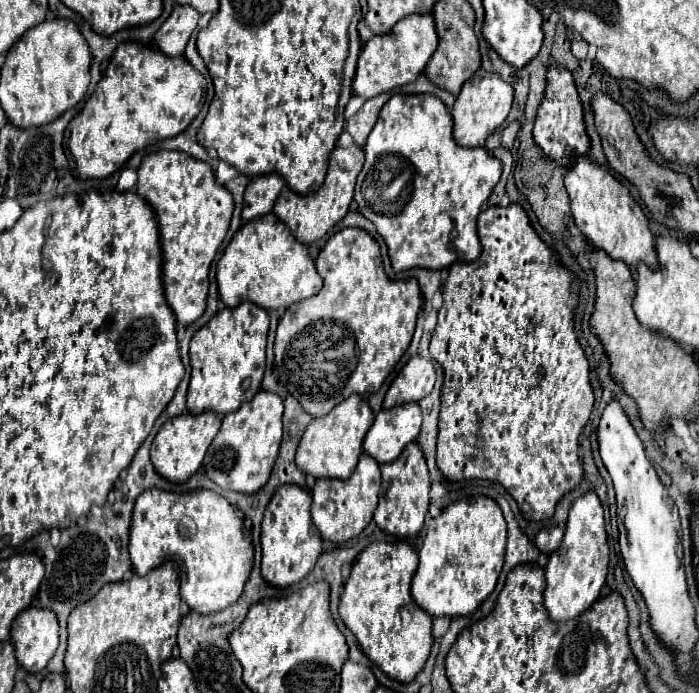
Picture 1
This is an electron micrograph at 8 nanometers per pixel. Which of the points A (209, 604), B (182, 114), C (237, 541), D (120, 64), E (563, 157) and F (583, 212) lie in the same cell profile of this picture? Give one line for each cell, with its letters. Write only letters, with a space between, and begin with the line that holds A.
A C
B D
E
F

